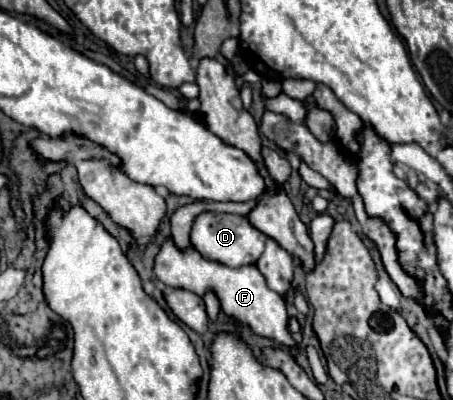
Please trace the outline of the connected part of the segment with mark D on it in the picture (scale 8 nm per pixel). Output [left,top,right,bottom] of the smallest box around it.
[192,212,266,266]

